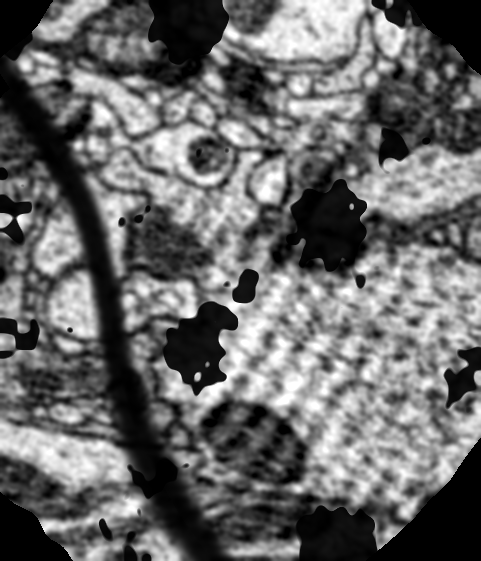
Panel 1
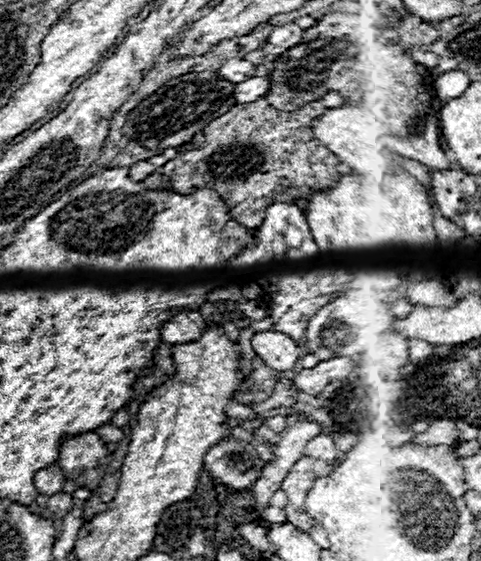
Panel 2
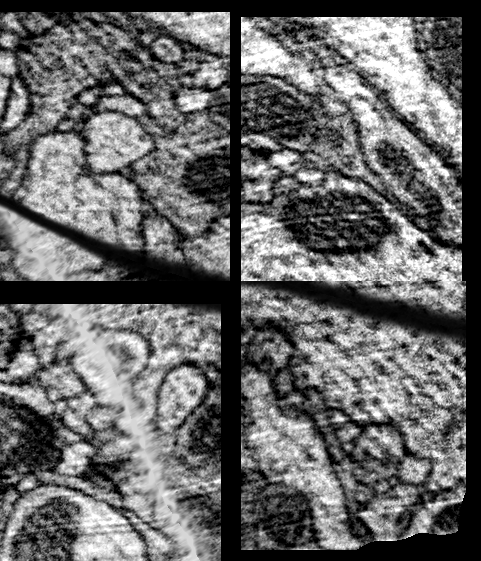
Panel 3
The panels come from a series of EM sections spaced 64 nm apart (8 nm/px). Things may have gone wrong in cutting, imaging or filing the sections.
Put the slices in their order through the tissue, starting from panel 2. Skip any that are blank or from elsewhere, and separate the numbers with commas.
2, 1, 3

